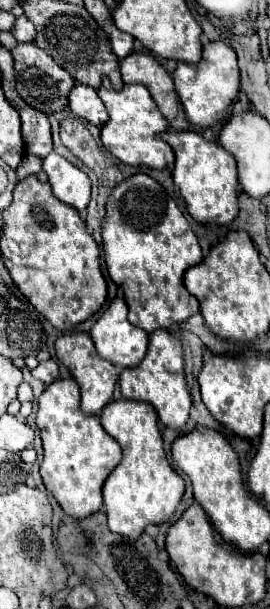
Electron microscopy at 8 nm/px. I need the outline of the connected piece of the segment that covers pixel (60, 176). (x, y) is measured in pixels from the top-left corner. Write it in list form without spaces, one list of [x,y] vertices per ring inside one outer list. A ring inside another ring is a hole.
[[[52,151],[44,161],[42,169],[48,175],[48,183],[52,185],[54,197],[62,203],[82,211],[90,201],[90,179],[84,171],[74,167],[70,161]]]

